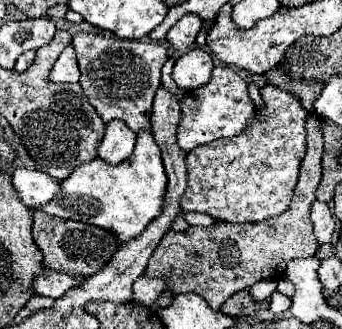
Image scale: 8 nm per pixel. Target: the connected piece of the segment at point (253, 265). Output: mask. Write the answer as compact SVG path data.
M310 113L306 119L308 151L300 165L300 181L294 189L292 203L278 217L260 223L226 223L218 221L210 227L188 227L186 231L168 231L156 251L152 253L144 275L168 277L168 289L174 293L196 293L218 311L228 297L236 291L252 287L262 279L280 281L286 265L298 257L312 257L318 249L318 241L312 233L310 207L316 201L316 189L320 185L320 161L324 153L324 139L320 119Z

